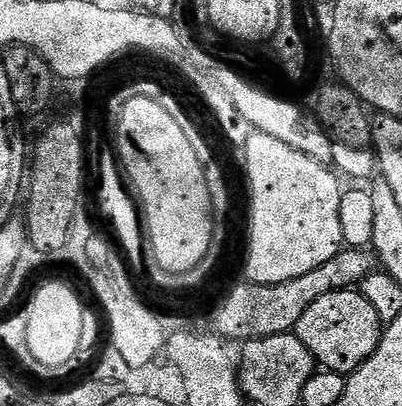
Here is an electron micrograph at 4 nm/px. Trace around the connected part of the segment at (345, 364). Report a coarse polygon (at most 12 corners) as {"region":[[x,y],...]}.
{"region":[[355,289],[321,295],[293,332],[323,369],[349,375],[384,328]]}

